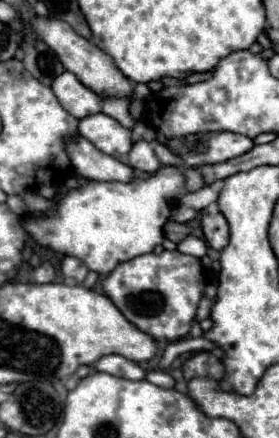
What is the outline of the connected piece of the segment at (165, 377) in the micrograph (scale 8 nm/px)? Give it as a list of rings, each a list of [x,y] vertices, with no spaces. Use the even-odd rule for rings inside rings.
[[[150,371],[146,375],[146,379],[152,381],[154,385],[160,385],[160,387],[166,387],[166,389],[172,389],[174,387],[174,379],[168,373],[164,373],[164,371]]]

